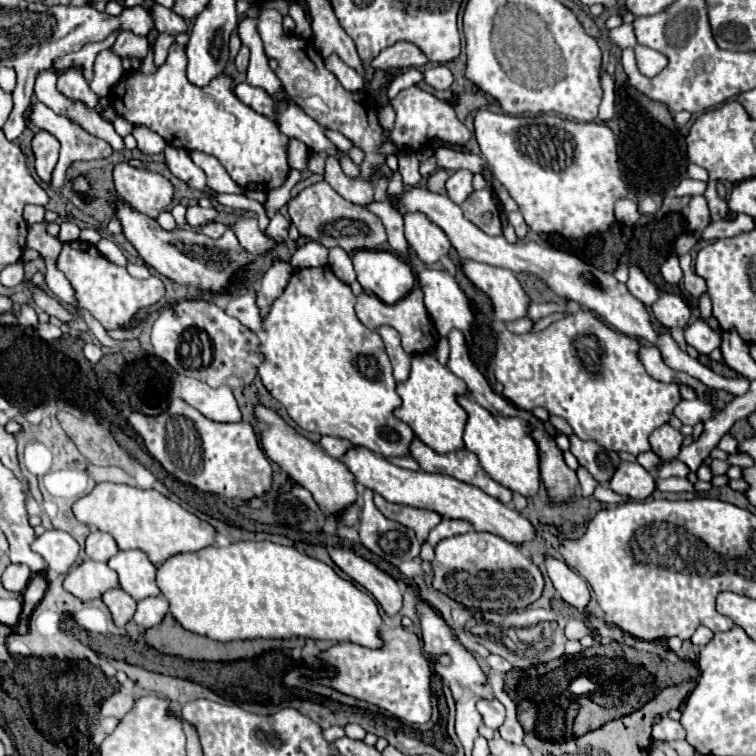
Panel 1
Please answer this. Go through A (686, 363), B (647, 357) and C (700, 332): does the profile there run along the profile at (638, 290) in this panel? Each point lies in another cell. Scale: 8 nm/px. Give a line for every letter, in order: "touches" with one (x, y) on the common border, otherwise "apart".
A: touches (636, 297)
B: apart
C: apart

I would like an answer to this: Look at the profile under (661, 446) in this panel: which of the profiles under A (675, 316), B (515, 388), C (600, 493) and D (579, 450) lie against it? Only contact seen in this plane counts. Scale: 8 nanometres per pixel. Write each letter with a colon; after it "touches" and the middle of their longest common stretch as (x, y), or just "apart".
A: apart
B: touches (652, 431)
C: apart
D: apart

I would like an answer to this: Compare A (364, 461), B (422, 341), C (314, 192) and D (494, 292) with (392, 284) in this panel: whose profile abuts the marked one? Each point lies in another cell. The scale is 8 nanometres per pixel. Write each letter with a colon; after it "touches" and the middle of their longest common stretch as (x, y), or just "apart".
A: apart
B: touches (388, 301)
C: touches (365, 249)
D: apart

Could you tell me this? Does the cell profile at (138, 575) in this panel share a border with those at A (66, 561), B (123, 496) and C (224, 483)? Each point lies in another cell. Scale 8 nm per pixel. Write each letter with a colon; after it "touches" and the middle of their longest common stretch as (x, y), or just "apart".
A: apart
B: touches (143, 551)
C: apart

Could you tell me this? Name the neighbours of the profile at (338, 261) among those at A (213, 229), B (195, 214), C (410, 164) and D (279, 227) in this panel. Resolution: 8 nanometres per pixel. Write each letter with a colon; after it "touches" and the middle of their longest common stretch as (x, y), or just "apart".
A: apart
B: apart
C: apart
D: apart

